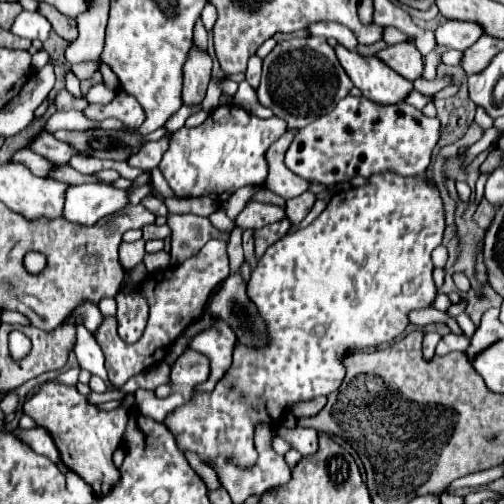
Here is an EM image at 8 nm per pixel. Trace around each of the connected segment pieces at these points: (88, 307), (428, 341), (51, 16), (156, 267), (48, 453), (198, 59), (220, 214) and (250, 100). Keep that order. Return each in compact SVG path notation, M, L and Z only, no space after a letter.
M86 301L84 305L76 305L68 317L68 323L76 323L76 319L82 321L82 325L86 329L90 329L92 333L98 329L98 323L102 321L102 313L98 309L98 303L92 303L92 301Z
M424 333L424 347L422 347L422 353L424 353L424 359L430 361L434 357L434 349L436 349L436 343L440 341L440 335L438 333Z
M40 3L38 13L42 13L42 15L52 23L52 29L54 29L62 39L66 39L66 41L72 43L72 41L78 37L76 21L70 19L70 17L66 17L66 15L62 15L56 7L50 7L50 5L46 5L46 3Z
M158 251L158 253L146 253L144 255L144 265L148 269L148 273L156 273L156 271L164 271L170 263L170 255L166 251Z
M40 427L30 429L30 431L18 429L16 435L22 441L26 441L38 455L44 455L44 457L52 459L52 463L60 461L60 453L58 453L58 449L56 449L56 445L54 445L54 441L52 441L52 437L50 437L50 433L46 429L40 429Z
M192 43L186 63L184 63L184 91L182 99L186 105L200 103L206 95L206 87L212 73L212 57L208 51L200 49L196 43Z
M220 207L220 209L216 209L210 217L210 223L218 229L218 231L222 231L222 233L230 233L228 230L233 230L235 227L234 222L226 215L226 211Z
M246 81L240 83L240 87L238 87L236 95L234 95L234 105L250 111L250 113L256 115L256 117L272 117L272 115L274 115L268 107L264 107L264 105L258 103L256 91L254 91Z

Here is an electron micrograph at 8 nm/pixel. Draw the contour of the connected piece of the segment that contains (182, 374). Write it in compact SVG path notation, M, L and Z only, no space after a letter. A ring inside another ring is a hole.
M184 351L170 369L170 385L194 389L210 375L208 359L198 351Z

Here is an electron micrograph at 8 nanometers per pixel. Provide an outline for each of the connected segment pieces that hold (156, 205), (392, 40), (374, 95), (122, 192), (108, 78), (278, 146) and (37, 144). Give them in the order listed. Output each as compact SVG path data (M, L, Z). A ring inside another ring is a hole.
M146 197L146 199L142 201L142 205L144 205L148 211L152 211L154 215L168 215L166 205L164 205L160 199L156 199L156 197Z
M382 27L382 39L384 39L388 45L396 45L396 43L406 41L406 35L404 35L402 31L398 31L396 27Z
M336 45L334 51L346 75L352 79L354 87L362 91L362 97L374 103L400 103L414 89L410 81L386 67L378 57L362 57L356 51L348 51L342 45Z
M144 171L140 177L132 181L128 189L116 189L108 183L88 183L70 187L66 195L66 221L94 225L100 217L108 217L122 211L130 203L130 191L148 185L148 181L148 171Z
M100 61L100 73L102 73L104 85L106 85L108 89L118 89L118 87L120 87L120 81L118 81L118 77L114 75L114 71L112 71L106 63L102 63L102 61Z
M286 131L268 151L266 151L266 163L268 163L268 177L264 187L270 189L272 193L284 197L284 199L292 199L302 195L310 183L298 175L294 175L286 165L284 165L284 153L290 147L294 135L298 131Z
M42 131L38 133L30 143L28 149L42 155L46 161L50 163L68 163L68 159L76 153L76 149L72 149L70 145L54 139L50 133Z

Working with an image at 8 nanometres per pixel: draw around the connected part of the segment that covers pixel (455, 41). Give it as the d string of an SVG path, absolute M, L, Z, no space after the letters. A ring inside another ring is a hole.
M446 21L436 29L436 43L448 49L464 51L482 35L482 27L466 21Z

